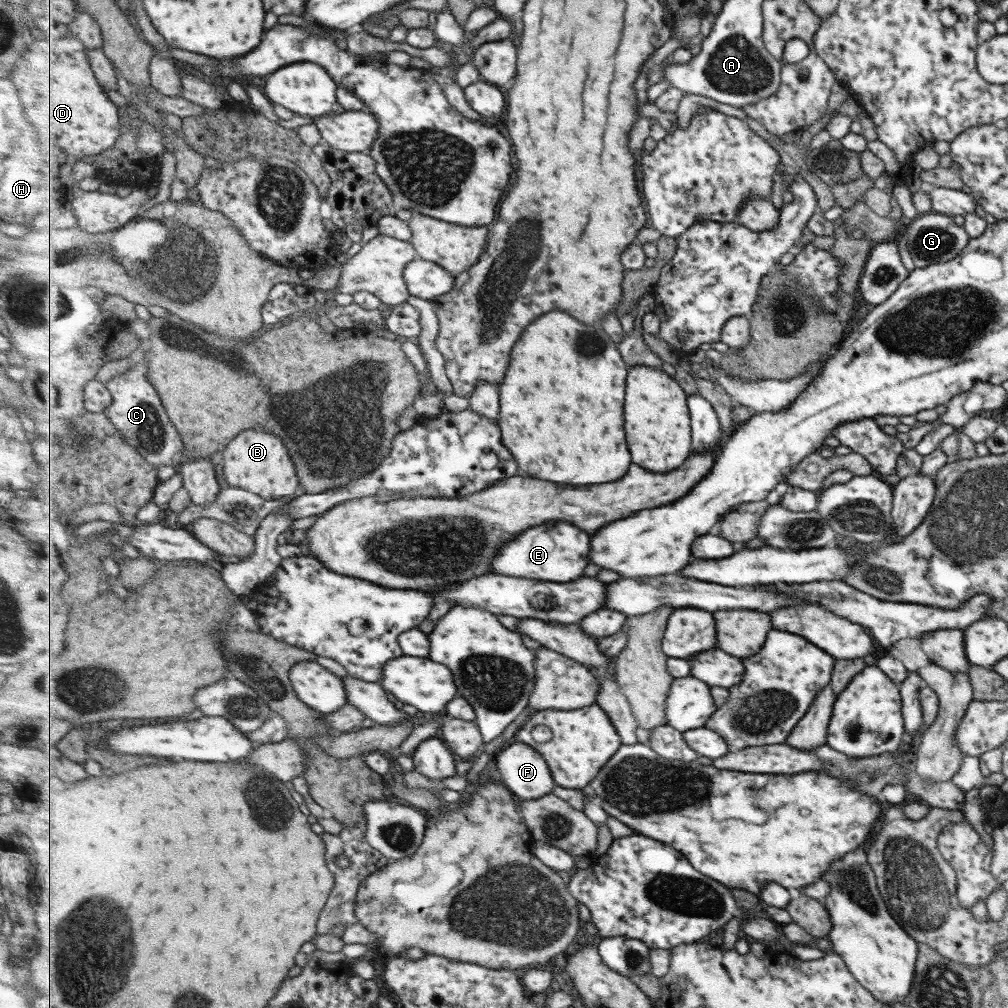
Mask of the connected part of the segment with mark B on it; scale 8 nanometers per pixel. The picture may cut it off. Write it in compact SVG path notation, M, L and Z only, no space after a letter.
M265 428L241 432L225 447L223 462L222 471L227 484L254 492L259 500L277 500L283 496L291 496L302 486L296 462L284 440Z

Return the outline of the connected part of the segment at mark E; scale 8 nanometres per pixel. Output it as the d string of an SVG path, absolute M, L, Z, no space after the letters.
M569 522L543 524L543 528L531 528L531 532L523 532L519 540L513 540L507 544L507 548L499 551L492 572L501 576L568 583L585 574L585 568L589 566L589 552L591 536L579 526Z

